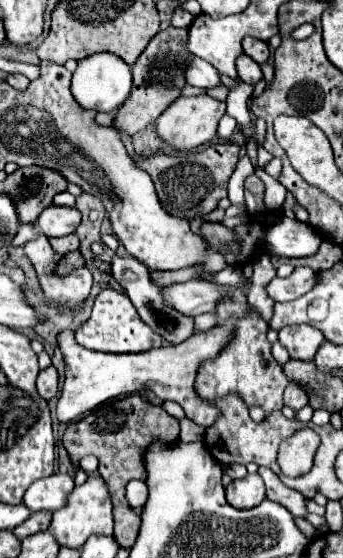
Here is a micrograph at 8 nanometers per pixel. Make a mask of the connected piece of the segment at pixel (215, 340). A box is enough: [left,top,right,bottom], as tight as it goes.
[57,322,231,428]

